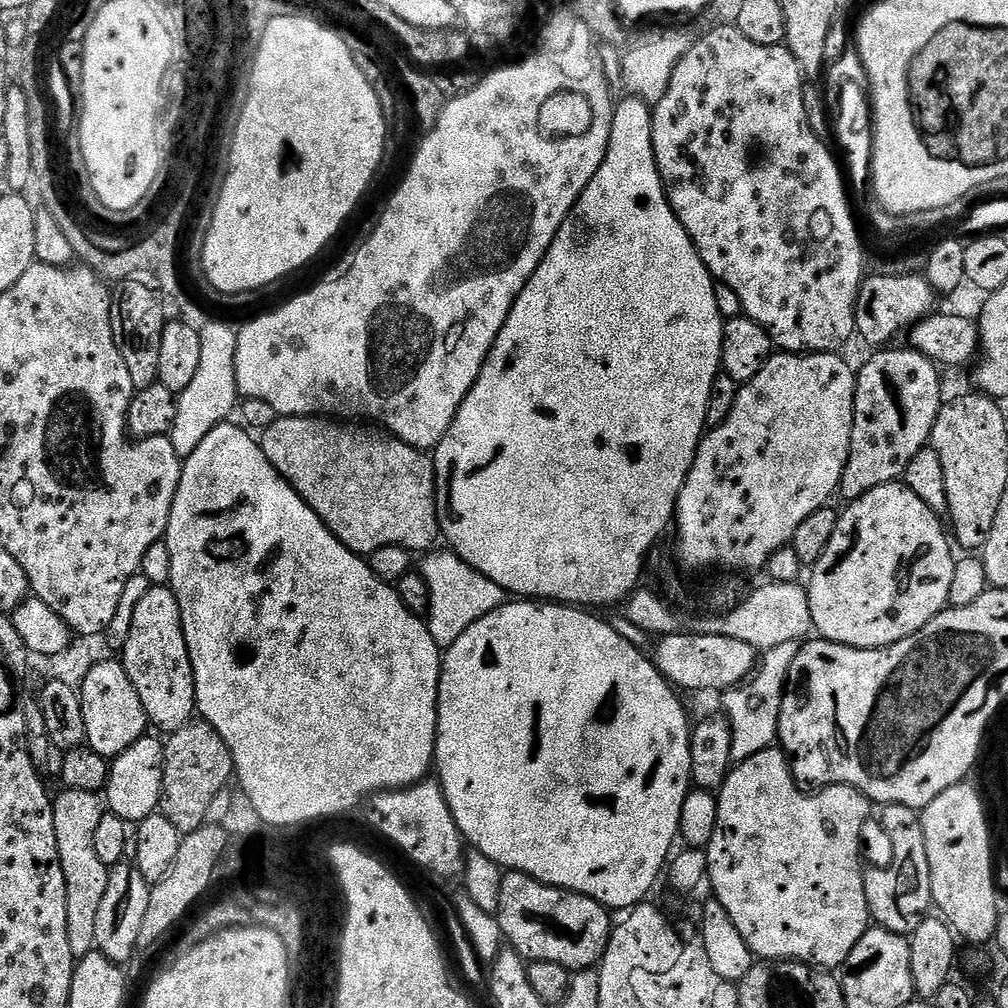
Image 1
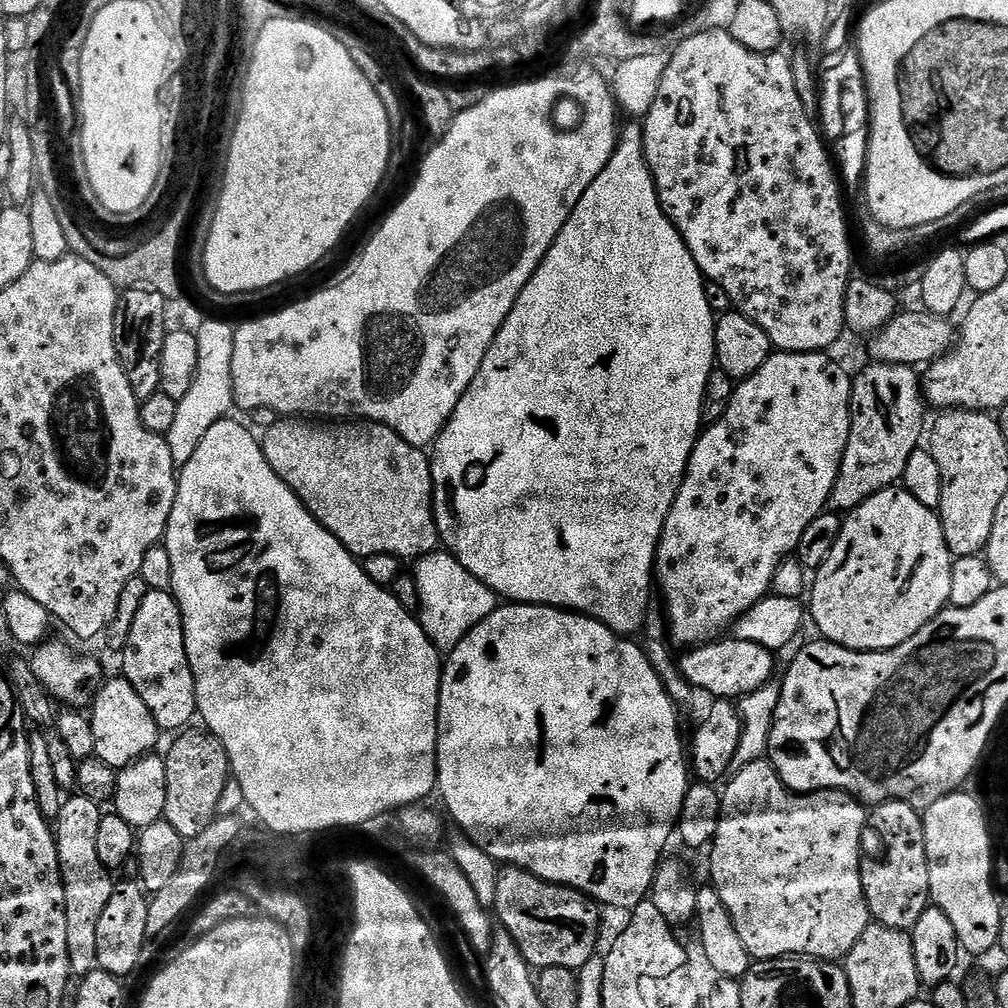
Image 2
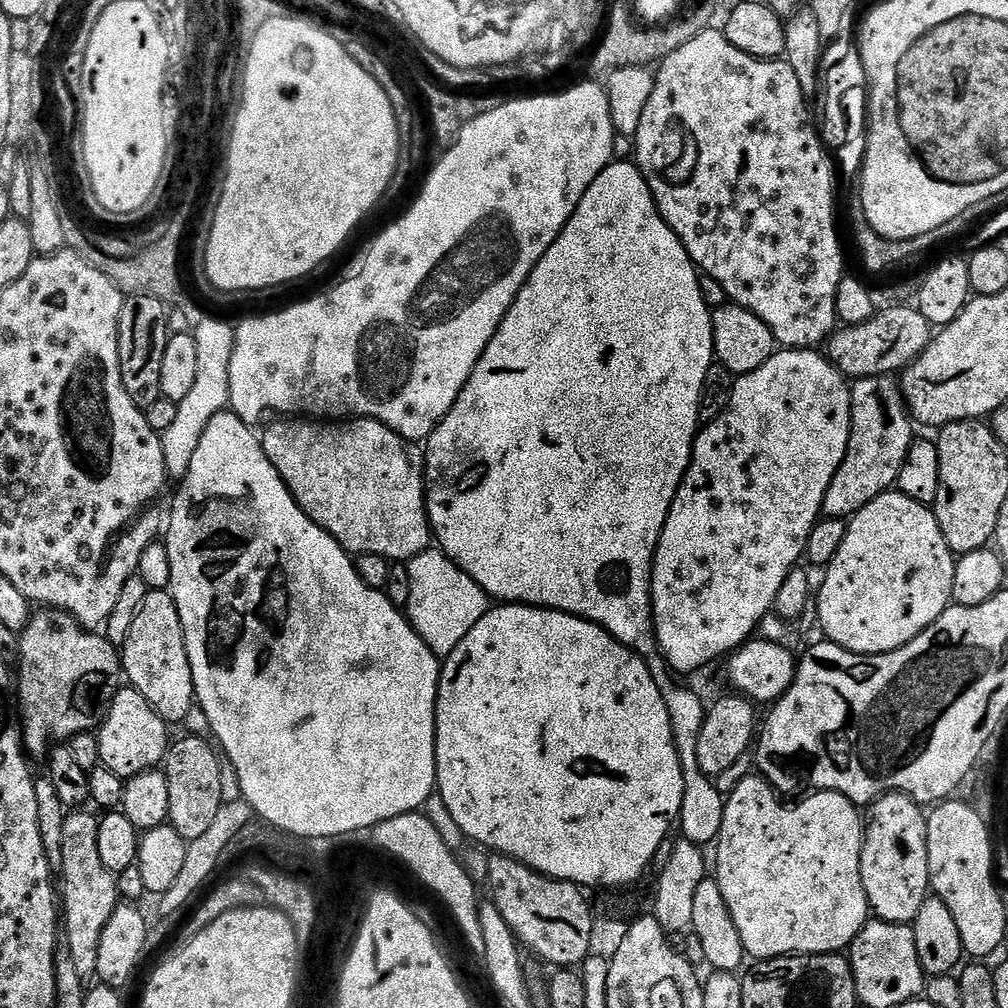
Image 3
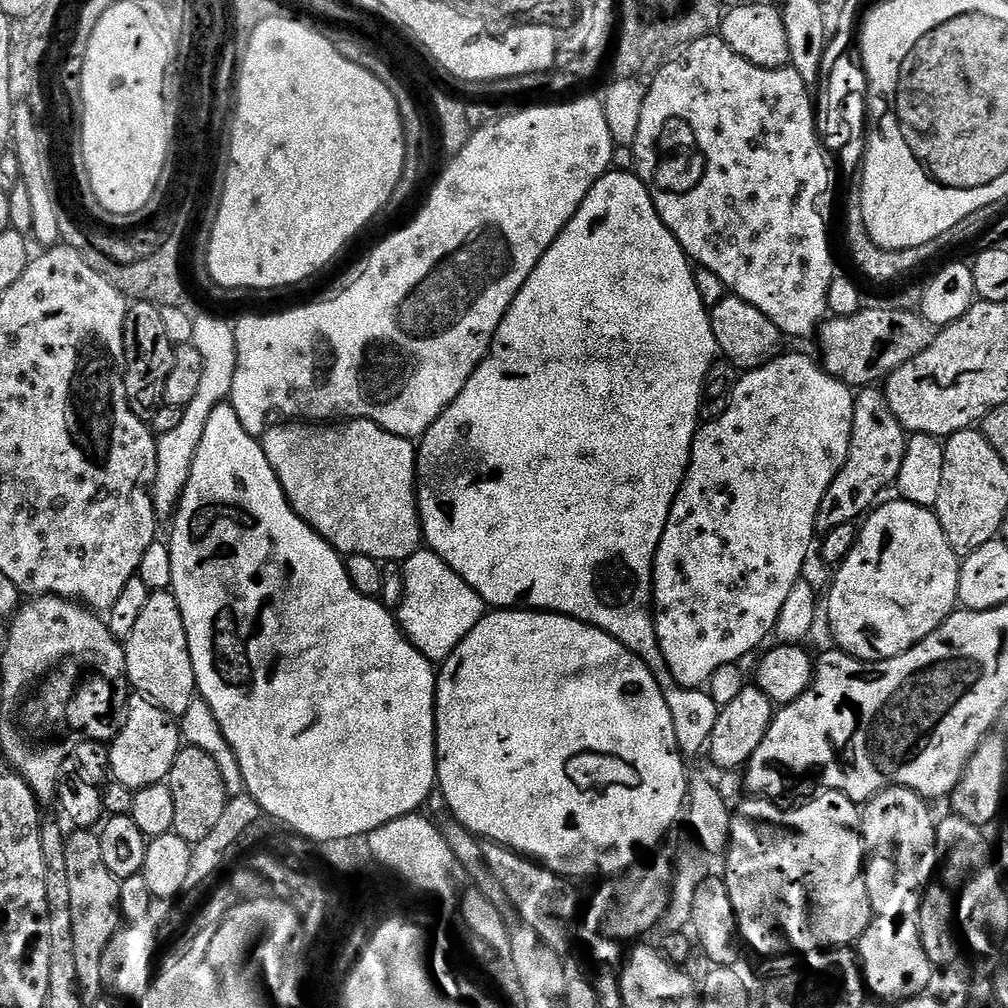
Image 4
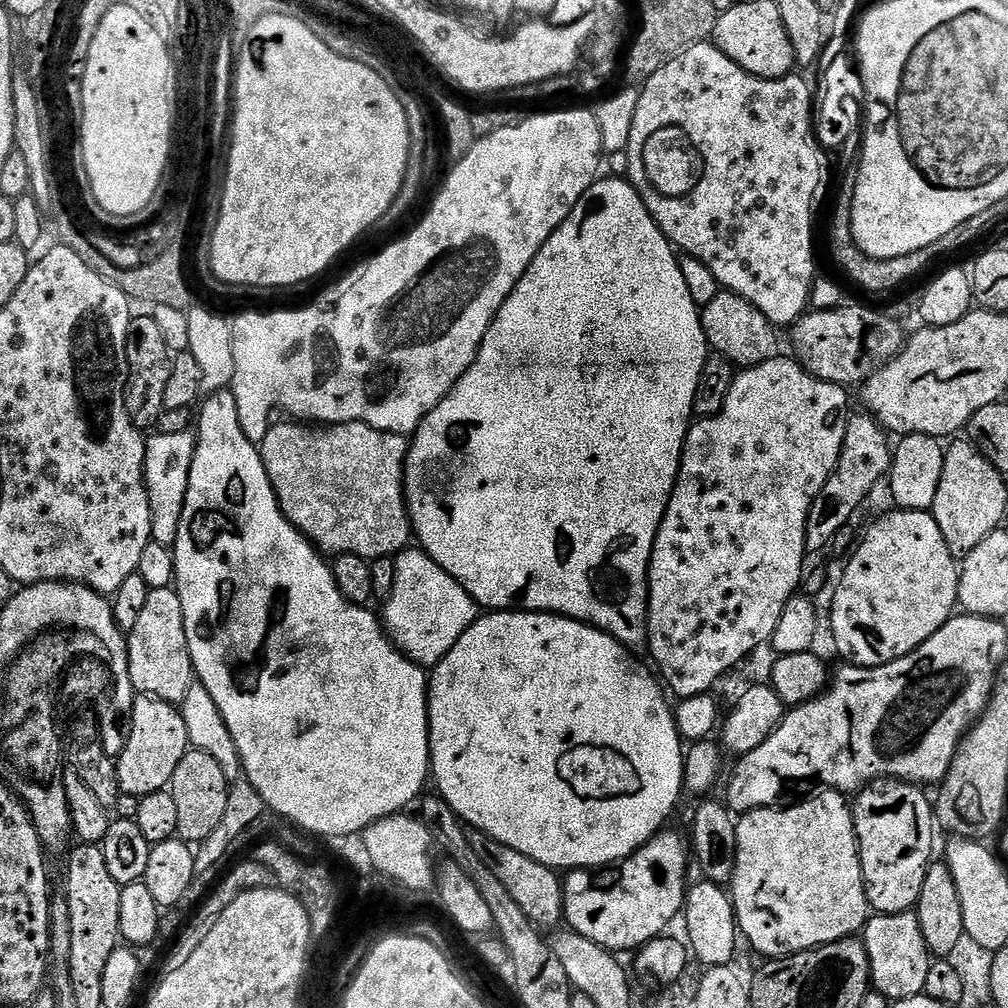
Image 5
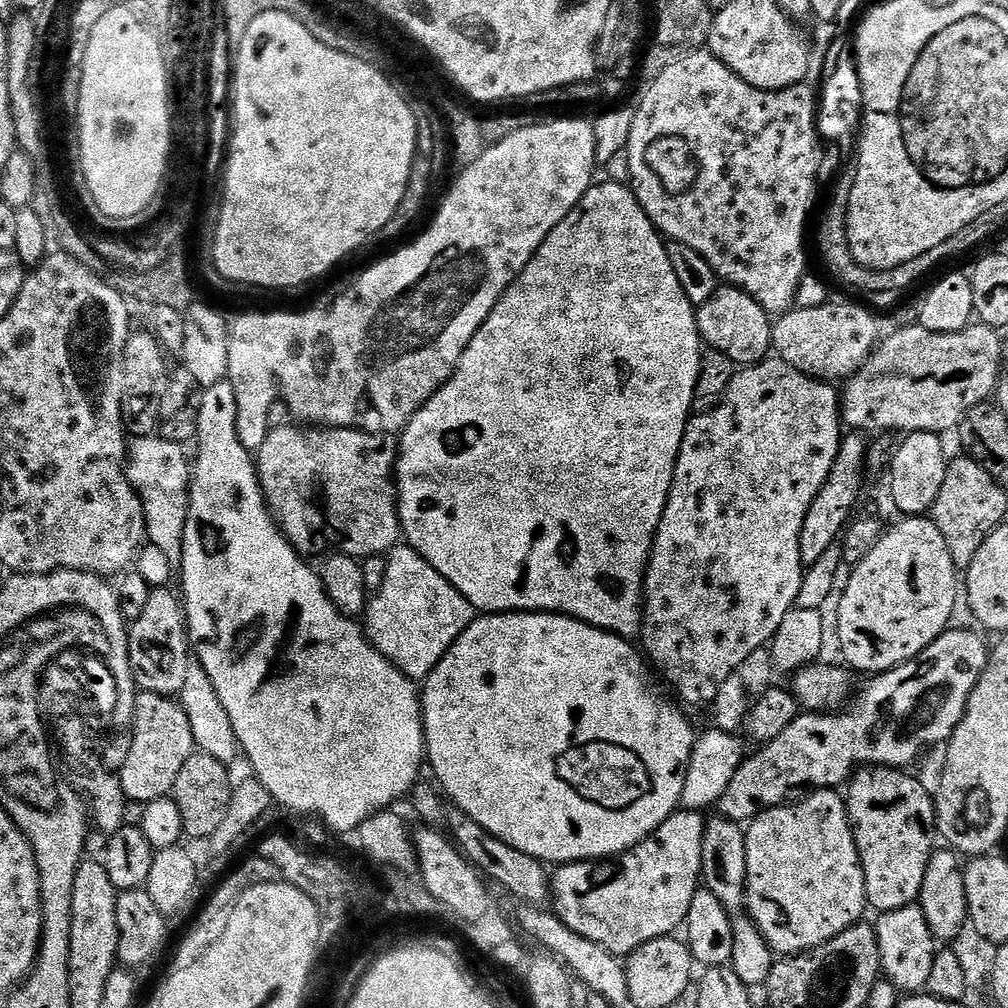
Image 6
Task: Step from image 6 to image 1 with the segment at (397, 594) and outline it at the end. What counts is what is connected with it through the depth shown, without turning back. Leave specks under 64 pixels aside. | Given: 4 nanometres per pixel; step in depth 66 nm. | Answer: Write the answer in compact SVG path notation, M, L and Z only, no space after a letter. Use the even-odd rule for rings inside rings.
M429 551L421 559L425 559L421 564L419 561L418 571L422 578L426 578L426 586L430 590L426 635L435 647L437 644L440 650L447 650L454 646L454 642L458 642L458 638L462 638L462 634L466 634L466 630L470 630L470 626L474 626L474 622L502 607L506 603L506 593L502 586L498 586L498 582L490 582L486 574L478 574L478 570L462 562L462 558L458 558L455 552L436 551Z

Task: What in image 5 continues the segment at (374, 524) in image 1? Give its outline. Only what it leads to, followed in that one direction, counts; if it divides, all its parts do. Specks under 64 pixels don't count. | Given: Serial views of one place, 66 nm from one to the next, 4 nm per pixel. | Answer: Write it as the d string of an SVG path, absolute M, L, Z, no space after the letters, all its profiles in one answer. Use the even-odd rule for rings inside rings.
M287 422L269 428L258 447L282 514L312 543L313 549L332 558L361 556L371 562L383 556L395 557L397 552L409 547L414 529L404 491L404 466L410 447L408 436L379 432L362 422L324 427Z

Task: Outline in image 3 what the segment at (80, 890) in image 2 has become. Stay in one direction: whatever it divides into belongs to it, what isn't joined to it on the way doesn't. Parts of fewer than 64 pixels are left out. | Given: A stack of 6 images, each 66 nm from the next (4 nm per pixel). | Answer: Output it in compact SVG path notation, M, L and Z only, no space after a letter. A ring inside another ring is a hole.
M72 810L67 813L62 831L62 864L58 869L58 896L62 901L62 936L70 946L78 976L85 982L97 979L98 942L110 922L116 905L121 903L117 873L106 870L98 851L98 826L95 811Z

